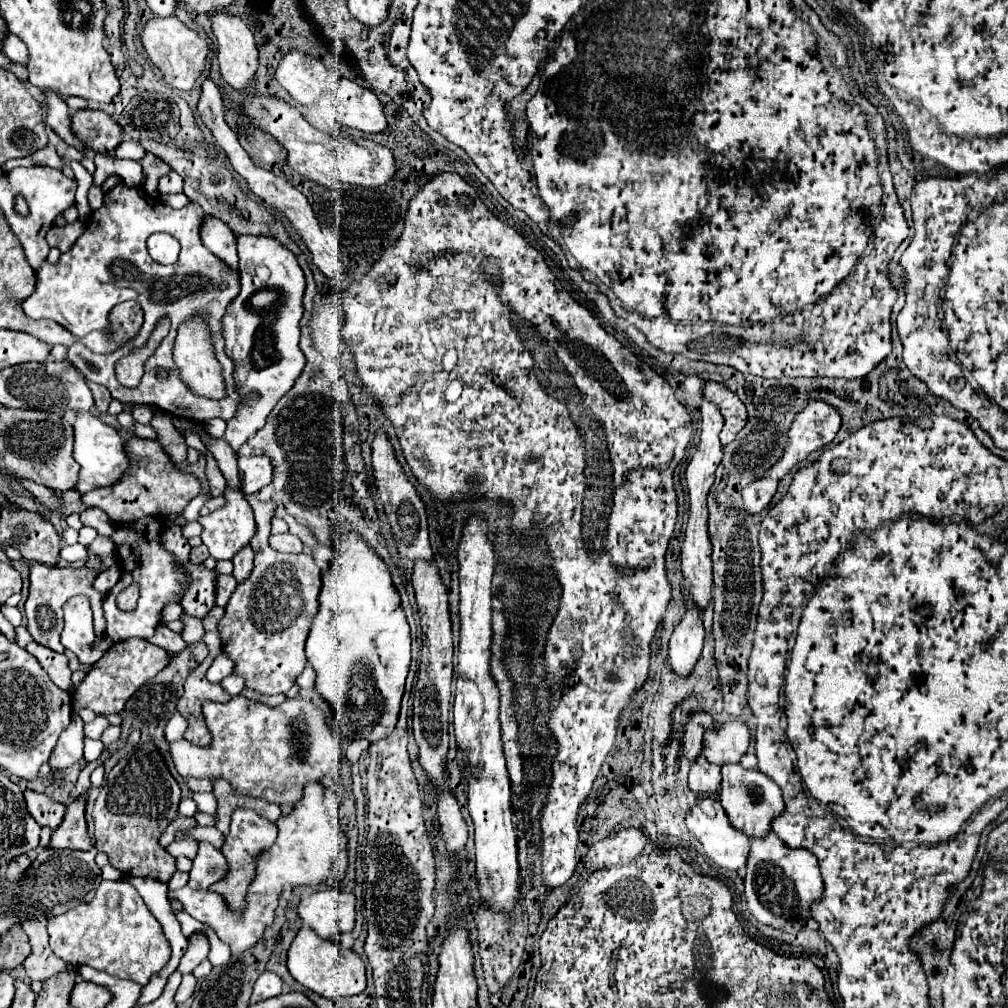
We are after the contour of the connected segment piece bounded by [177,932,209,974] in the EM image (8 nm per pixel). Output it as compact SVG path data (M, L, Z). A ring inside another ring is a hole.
M197 932L189 938L189 948L185 952L185 956L181 958L181 964L179 964L179 972L181 974L187 974L187 972L193 972L195 966L199 966L203 960L207 960L207 954L209 954L209 940L203 932Z

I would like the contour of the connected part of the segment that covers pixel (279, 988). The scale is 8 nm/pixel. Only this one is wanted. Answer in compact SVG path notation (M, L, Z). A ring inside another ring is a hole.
M263 972L255 986L253 986L253 994L251 994L251 1004L259 1002L259 1000L265 1000L265 998L273 998L273 996L279 996L283 992L283 982L277 974L273 972Z

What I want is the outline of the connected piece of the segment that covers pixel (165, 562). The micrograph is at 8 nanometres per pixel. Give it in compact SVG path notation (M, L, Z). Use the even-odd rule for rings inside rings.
M155 522L151 524L151 544L145 544L143 534L135 534L131 530L131 524L127 526L117 526L117 530L113 532L111 540L115 542L117 550L121 552L121 566L123 566L123 576L121 580L109 590L109 594L105 596L103 602L103 610L105 610L105 618L107 618L107 636L113 642L125 640L125 638L151 638L155 634L155 628L159 624L159 614L163 610L163 604L167 604L169 600L175 600L177 596L181 596L189 574L187 570L177 572L173 564L177 564L177 560L163 550L163 546L159 544L159 538L153 536L157 534L159 524L155 526ZM131 584L139 584L139 600L137 600L137 608L135 610L121 610L117 606L117 596Z

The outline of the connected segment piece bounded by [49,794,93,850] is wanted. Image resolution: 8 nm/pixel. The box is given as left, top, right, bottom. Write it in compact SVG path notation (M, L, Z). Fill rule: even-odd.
M85 794L69 804L67 814L59 828L53 830L51 848L69 848L69 850L91 850L91 838L85 824Z

